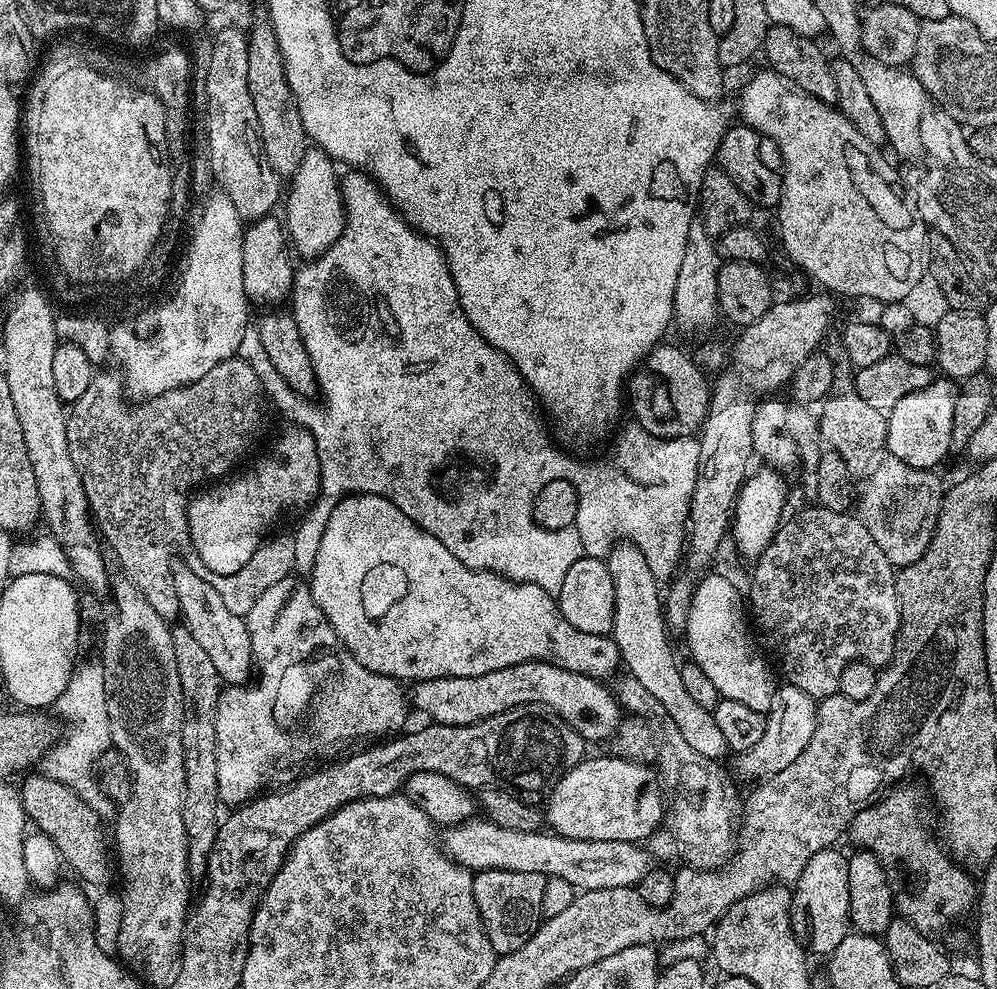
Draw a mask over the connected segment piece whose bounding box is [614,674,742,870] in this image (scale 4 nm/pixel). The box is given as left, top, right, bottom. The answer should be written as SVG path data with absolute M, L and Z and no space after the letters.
M621 675L615 681L616 698L620 701L621 709L635 717L643 717L655 729L658 737L655 767L662 773L663 783L672 784L673 796L671 792L666 804L666 828L672 831L676 852L687 867L719 870L731 861L738 847L742 796L736 793L732 785L733 777L724 773L725 765L721 761L706 758L687 744L678 726L674 726L674 718L664 712L662 702L650 694L648 684L636 677L639 675L624 675L628 676Z

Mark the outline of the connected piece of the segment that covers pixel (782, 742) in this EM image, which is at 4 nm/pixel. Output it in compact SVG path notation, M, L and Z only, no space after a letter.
M787 682L781 683L777 687L772 708L766 713L766 731L753 748L735 757L735 775L740 775L744 780L759 782L786 770L786 766L790 766L790 762L794 762L794 758L806 750L810 738L814 738L817 707L817 701L806 694L806 690L798 690L798 686Z

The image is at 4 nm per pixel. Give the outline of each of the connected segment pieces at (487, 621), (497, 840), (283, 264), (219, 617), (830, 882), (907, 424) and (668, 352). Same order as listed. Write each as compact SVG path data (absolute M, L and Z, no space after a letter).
M362 494L361 496L347 496L338 502L338 506L330 514L326 522L326 530L322 534L322 546L318 546L318 558L314 558L312 575L310 577L310 587L314 594L314 602L326 614L330 622L332 631L336 633L341 644L348 649L366 670L376 672L379 676L392 676L401 682L419 682L430 678L474 678L478 674L490 674L490 670L502 670L506 666L518 666L518 662L530 662L531 660L541 660L562 666L571 672L593 676L595 680L604 682L617 675L616 667L621 667L622 661L620 651L611 635L586 634L586 630L578 630L578 626L570 626L562 614L557 597L551 592L542 590L542 586L533 584L520 584L517 580L507 580L504 576L499 576L496 572L483 572L477 568L466 566L434 538L426 530L422 530L394 502L390 502L381 496L374 494Z
M473 818L462 824L445 827L442 832L442 847L451 860L473 873L497 868L518 870L522 874L542 874L546 878L562 878L585 892L635 888L654 866L651 854L636 842L575 840L558 836L551 830L506 830L487 818Z
M279 215L263 216L245 227L242 238L242 286L253 305L280 306L283 300L285 303L291 297L294 279L292 260L294 256L290 251L288 234Z
M176 562L172 565L172 577L174 588L177 590L182 623L205 648L206 654L214 662L214 670L218 670L225 685L247 685L254 672L252 635L248 629L248 621L245 617L230 612L229 607L222 602L222 595L216 589L215 583L207 575L204 576L199 576L188 564Z
M830 847L814 854L814 858L806 862L806 870L802 870L802 874L792 888L792 901L790 902L792 933L813 957L814 955L821 956L821 958L831 956L838 942L842 942L842 938L850 931L848 856L836 851L835 847Z
M936 378L930 386L914 390L914 394L906 394L906 398L900 398L886 413L888 425L884 447L887 455L915 468L939 469L939 464L952 452L950 430L954 427L954 402L957 391L957 385L953 381Z
M661 342L644 357L626 385L626 400L632 404L635 423L667 440L679 436L695 437L707 417L710 380L705 371L680 348Z

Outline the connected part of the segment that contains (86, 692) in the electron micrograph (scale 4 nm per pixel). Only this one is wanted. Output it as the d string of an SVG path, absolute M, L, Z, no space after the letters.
M99 662L77 663L72 670L70 682L66 682L66 690L62 690L54 708L55 711L60 711L59 719L68 723L68 729L67 726L63 729L56 745L43 757L43 775L52 776L58 782L73 788L102 818L108 818L108 815L111 817L114 805L101 790L98 779L100 756L112 748L103 666Z

